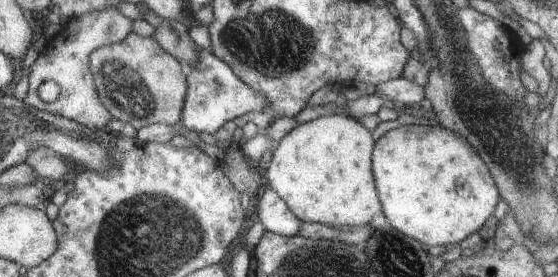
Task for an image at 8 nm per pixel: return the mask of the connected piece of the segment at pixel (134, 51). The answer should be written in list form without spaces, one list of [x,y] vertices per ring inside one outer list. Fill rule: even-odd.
[[[132,32],[121,43],[105,45],[104,47],[99,47],[99,51],[93,51],[93,73],[95,73],[95,77],[99,73],[99,67],[105,61],[109,61],[109,59],[111,61],[119,61],[119,65],[123,65],[123,67],[131,67],[141,77],[141,81],[145,83],[145,87],[149,89],[149,93],[155,95],[153,97],[153,103],[155,103],[153,119],[147,119],[147,123],[161,123],[173,126],[181,124],[187,94],[185,67],[173,55],[166,53],[151,35],[141,37],[137,33]]]

